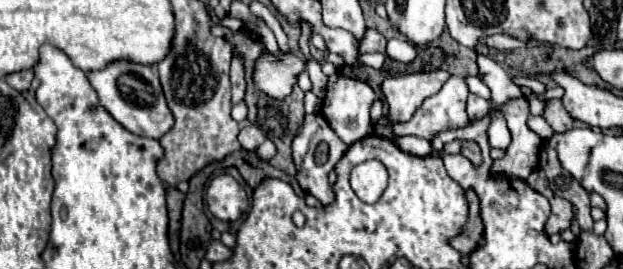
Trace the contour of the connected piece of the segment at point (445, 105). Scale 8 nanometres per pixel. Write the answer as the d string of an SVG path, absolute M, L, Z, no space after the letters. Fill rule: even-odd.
M452 77L448 79L448 83L444 83L444 87L424 99L424 103L416 109L416 113L412 115L410 121L392 121L390 117L382 115L380 119L376 119L378 125L384 125L384 127L390 127L394 131L394 135L418 135L418 137L424 137L424 139L432 139L436 133L444 131L444 129L454 129L454 127L464 127L464 123L468 123L468 115L466 115L466 97L468 97L468 85L462 77Z

